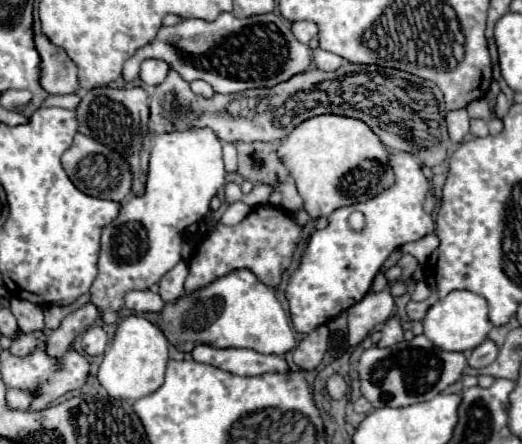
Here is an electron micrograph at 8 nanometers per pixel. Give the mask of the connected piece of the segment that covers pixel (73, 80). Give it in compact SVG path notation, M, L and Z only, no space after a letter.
M43 33L35 35L35 45L41 55L41 85L51 95L67 95L79 91L77 65L59 45L53 45Z

